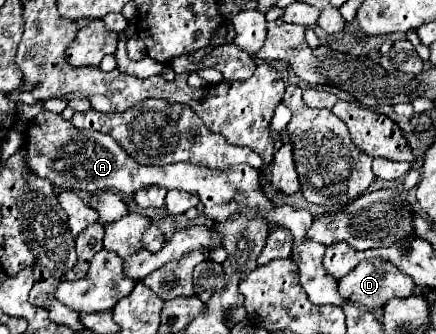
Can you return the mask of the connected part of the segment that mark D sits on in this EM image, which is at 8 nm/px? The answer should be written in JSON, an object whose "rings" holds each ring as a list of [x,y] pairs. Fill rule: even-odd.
{"rings":[[[379,257],[359,263],[337,281],[339,295],[365,309],[379,309],[393,297],[409,297],[411,287],[415,287],[411,277]]]}

